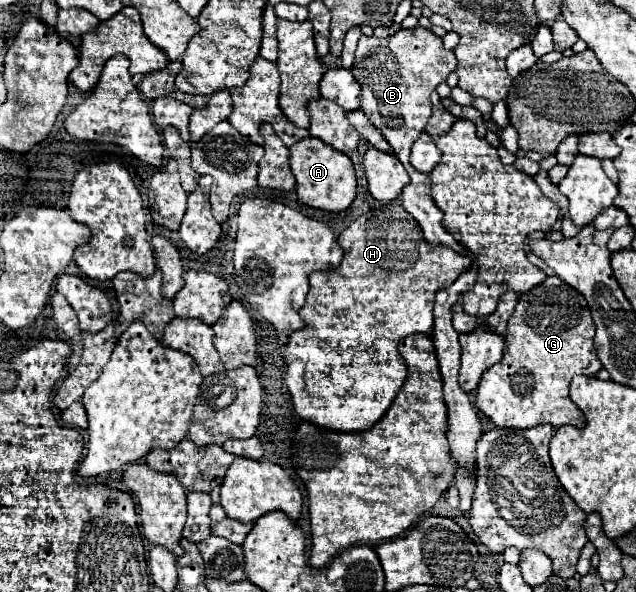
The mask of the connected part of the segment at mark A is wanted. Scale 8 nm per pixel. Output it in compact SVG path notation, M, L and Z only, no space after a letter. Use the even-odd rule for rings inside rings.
M315 137L297 141L291 147L289 165L297 179L297 197L301 203L323 211L335 211L335 213L345 211L353 203L355 187L357 187L353 163L345 153L339 153L325 141L319 141Z

